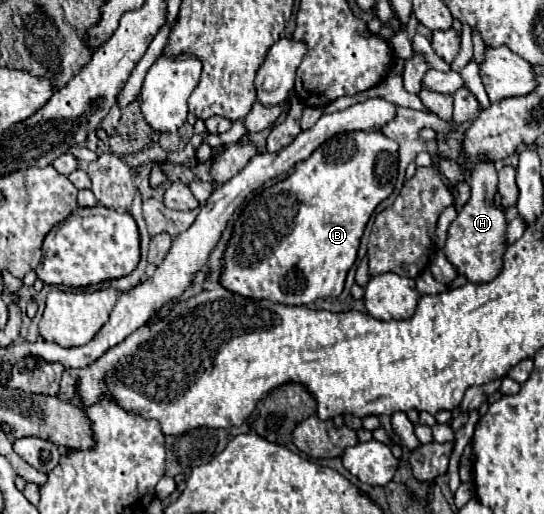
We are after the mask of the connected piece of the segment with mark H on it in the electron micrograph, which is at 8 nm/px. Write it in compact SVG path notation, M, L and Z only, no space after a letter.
M484 160L478 162L470 176L470 200L458 212L456 220L448 228L448 238L444 244L444 254L458 274L466 276L468 282L482 284L492 282L494 274L502 270L502 254L506 252L506 216L500 206L494 204L494 194L498 188L498 176L494 164Z

